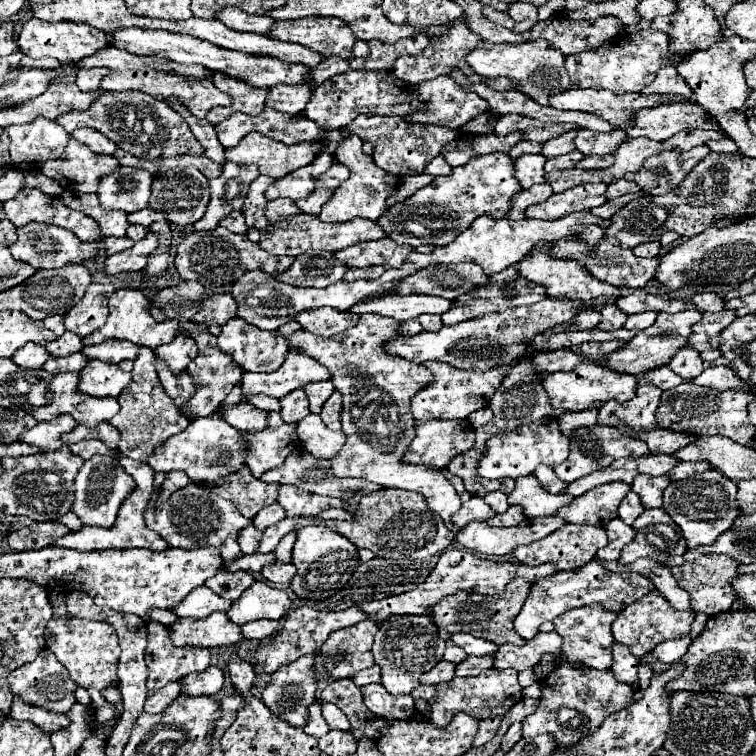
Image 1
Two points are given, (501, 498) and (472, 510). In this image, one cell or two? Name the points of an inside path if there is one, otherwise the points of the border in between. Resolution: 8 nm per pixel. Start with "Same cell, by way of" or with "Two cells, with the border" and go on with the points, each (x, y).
Two cells, with the border (483, 498), (485, 500), (485, 503), (487, 503), (487, 505), (489, 505), (489, 507), (491, 507), (491, 509), (496, 514)

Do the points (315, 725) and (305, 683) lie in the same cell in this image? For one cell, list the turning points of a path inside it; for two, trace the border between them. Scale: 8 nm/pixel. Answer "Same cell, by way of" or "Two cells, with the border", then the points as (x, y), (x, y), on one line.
Two cells, with the border (302, 729), (307, 724), (308, 721), (308, 706), (312, 705), (313, 701), (316, 700)

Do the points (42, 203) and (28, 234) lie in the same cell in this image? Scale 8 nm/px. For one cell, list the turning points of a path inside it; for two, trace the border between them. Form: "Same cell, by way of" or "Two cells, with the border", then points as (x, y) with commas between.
Two cells, with the border (16, 228), (26, 225), (29, 221), (40, 221), (68, 229), (81, 241), (101, 243)

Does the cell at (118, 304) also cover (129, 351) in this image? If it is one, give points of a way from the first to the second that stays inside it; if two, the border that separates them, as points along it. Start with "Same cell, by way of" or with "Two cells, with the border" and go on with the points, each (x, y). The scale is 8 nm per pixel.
Two cells, with the border (84, 344), (96, 345), (108, 340), (127, 340), (131, 341), (131, 343), (134, 343), (138, 346)

